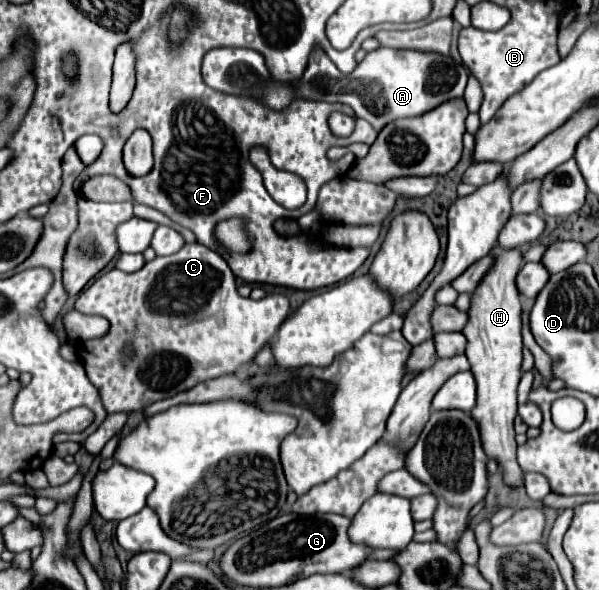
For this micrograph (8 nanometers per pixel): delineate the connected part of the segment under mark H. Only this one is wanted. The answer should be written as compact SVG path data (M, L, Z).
M497 246L493 248L495 252L495 266L489 270L487 278L481 280L479 288L475 290L475 302L471 302L469 308L469 322L463 328L463 334L467 338L467 352L465 356L471 362L471 372L477 380L477 404L471 410L471 416L479 422L481 428L481 442L483 450L487 456L495 458L503 466L503 478L509 486L521 486L523 484L523 470L519 468L515 460L515 430L513 430L513 420L517 416L517 384L521 378L521 302L519 302L519 290L515 276L521 268L521 250L499 250Z

